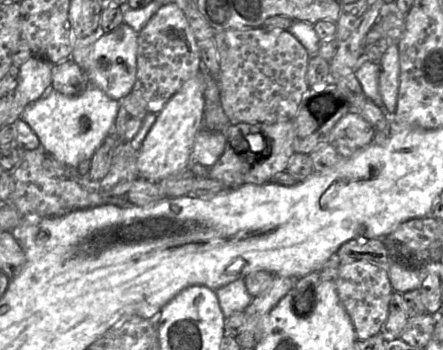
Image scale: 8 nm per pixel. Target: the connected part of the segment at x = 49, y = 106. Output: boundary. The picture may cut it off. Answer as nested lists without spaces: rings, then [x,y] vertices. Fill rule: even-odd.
[[[92,83],[89,84],[89,87],[82,95],[75,97],[66,96],[56,90],[52,91],[52,89],[53,86],[47,88],[40,99],[27,105],[21,118],[38,136],[40,147],[44,149],[46,154],[50,154],[57,161],[76,169],[81,161],[91,159],[105,139],[113,132],[120,101],[111,99]],[[83,117],[87,117],[90,120],[90,127],[85,133],[81,130],[81,119]]]

